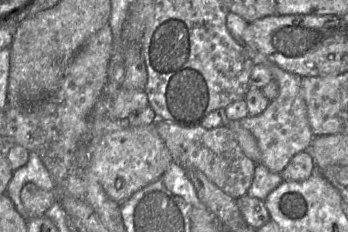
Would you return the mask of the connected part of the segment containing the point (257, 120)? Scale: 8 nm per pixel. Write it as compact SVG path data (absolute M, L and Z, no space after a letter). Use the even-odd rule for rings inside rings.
M249 45L243 46L253 59L254 65L262 64L270 70L273 78L278 82L279 95L260 115L248 116L235 122L238 122L242 128L249 130L255 137L261 152L260 163L272 173L281 173L294 155L308 150L315 138L308 120L307 106L301 86L302 77L281 69L258 52L256 48Z

